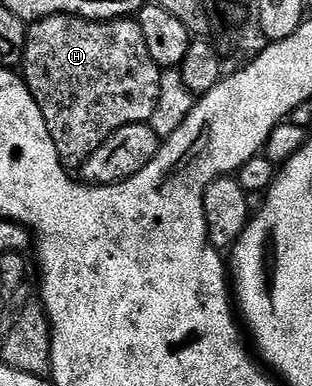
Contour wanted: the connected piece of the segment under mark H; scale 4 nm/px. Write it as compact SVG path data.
M44 16L27 29L27 51L21 61L21 75L29 86L41 114L49 126L49 134L59 151L59 159L68 165L82 165L109 134L121 126L145 124L153 118L161 94L163 72L149 58L145 34L141 34L138 19L84 20L81 16Z

